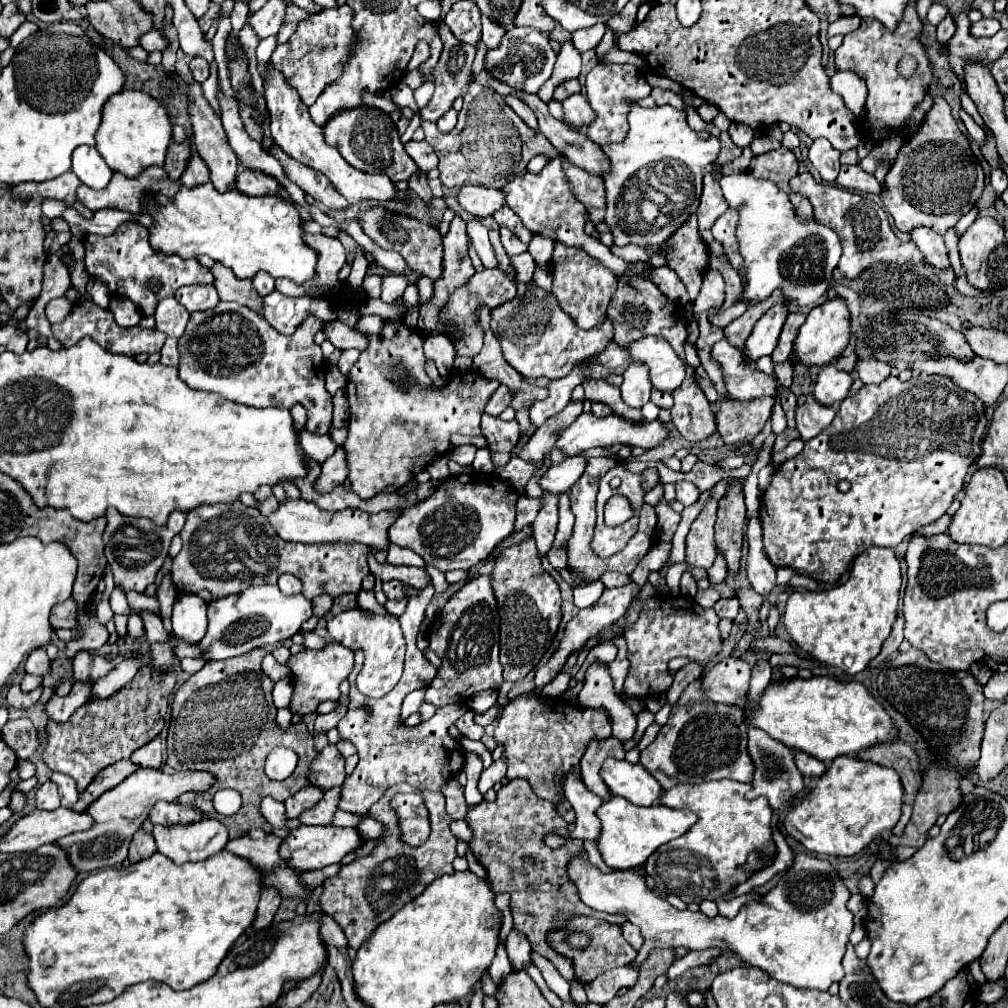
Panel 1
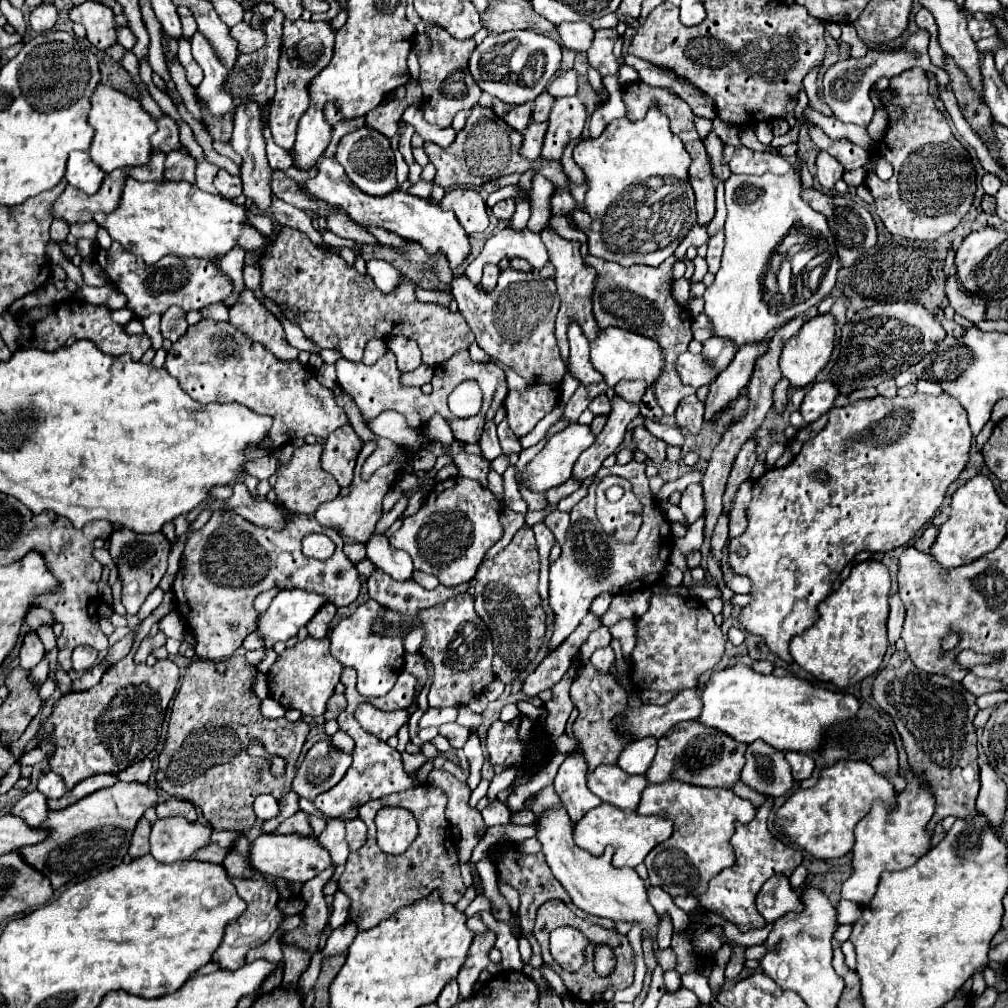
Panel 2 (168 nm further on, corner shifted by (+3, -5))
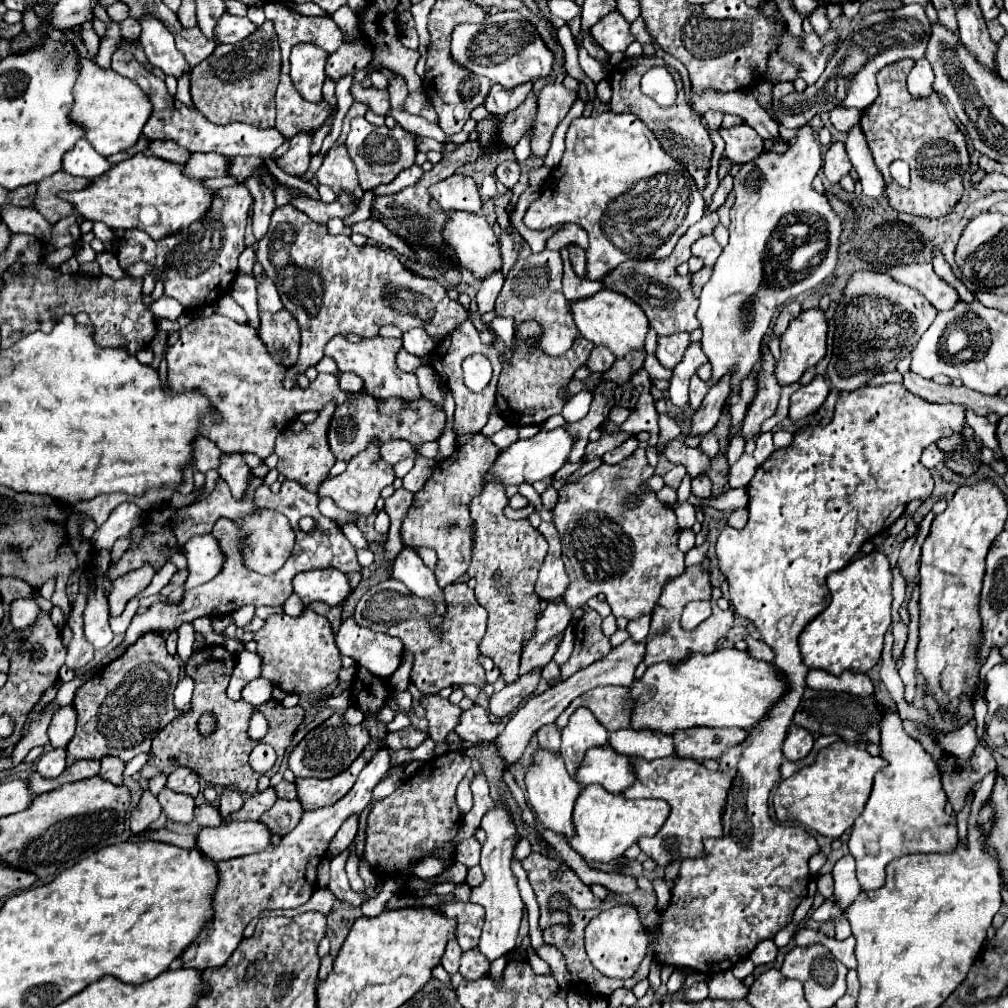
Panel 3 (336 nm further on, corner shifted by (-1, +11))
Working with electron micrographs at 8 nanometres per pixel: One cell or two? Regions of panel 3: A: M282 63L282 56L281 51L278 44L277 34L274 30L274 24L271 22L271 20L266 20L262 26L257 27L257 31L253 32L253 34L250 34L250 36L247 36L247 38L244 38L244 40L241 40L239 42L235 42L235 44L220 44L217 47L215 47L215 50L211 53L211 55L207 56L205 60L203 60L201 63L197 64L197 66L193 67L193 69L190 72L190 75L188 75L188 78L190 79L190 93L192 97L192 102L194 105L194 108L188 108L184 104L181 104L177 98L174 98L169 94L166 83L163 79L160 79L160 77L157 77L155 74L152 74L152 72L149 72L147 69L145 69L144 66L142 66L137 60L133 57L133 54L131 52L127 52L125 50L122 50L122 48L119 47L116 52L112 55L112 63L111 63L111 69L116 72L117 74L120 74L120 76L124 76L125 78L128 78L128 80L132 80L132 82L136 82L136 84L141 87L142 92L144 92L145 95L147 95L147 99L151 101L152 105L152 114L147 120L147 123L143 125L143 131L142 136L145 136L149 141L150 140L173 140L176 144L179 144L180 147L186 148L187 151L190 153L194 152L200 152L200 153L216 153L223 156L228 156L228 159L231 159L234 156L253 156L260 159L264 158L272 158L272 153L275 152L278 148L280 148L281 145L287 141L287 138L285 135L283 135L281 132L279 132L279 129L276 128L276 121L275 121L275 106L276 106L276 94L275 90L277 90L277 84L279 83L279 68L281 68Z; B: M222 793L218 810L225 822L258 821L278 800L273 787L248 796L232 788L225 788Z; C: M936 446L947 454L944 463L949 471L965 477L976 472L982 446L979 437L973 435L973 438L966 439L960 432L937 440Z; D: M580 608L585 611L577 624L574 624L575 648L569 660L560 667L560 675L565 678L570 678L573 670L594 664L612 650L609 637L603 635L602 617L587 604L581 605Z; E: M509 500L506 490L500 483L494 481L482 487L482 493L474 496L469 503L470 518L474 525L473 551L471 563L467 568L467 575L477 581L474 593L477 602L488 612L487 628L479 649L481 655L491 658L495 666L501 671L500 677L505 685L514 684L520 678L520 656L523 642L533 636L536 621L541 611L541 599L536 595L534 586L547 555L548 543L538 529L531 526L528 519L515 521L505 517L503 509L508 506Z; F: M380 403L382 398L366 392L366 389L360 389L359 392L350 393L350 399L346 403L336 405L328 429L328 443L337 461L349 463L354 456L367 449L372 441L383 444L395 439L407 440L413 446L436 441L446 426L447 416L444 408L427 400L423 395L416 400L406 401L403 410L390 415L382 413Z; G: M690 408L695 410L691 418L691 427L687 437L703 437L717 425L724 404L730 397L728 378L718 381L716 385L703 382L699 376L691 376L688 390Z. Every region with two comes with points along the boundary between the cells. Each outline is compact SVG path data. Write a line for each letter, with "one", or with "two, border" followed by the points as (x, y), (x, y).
A: two, border (194, 107), (215, 123), (243, 121), (259, 127), (275, 127)
B: two, border (245, 796), (240, 808), (224, 818)
C: one
D: one
E: one
F: one
G: two, border (710, 385), (702, 398), (696, 411)

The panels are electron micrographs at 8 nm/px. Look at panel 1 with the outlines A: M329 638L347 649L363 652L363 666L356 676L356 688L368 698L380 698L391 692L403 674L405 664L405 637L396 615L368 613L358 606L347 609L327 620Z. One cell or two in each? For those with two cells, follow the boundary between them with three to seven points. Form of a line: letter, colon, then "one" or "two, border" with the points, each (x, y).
A: one

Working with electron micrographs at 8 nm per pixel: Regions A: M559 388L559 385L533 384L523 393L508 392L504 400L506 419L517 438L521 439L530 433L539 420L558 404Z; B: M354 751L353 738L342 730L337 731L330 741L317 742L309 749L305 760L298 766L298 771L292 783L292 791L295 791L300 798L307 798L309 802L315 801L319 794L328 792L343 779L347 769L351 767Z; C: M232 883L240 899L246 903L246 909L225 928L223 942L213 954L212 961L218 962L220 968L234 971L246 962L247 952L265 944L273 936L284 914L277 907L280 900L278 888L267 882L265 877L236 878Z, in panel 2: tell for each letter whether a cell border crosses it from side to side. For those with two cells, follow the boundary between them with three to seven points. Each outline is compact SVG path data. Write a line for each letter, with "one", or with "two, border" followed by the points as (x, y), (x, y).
A: one
B: two, border (330, 740), (335, 747), (351, 755)
C: one

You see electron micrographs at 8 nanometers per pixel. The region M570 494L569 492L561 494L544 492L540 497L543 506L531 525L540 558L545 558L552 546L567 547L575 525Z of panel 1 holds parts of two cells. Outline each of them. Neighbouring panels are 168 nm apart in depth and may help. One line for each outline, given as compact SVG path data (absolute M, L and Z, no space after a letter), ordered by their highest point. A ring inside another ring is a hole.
M543 493L540 497L543 506L541 506L541 511L539 511L537 518L531 525L540 558L547 556L548 551L553 546L558 530L558 496L559 494L555 493Z
M564 492L558 496L559 526L553 547L567 547L569 537L572 536L575 516L572 514L570 506L570 494L569 492Z

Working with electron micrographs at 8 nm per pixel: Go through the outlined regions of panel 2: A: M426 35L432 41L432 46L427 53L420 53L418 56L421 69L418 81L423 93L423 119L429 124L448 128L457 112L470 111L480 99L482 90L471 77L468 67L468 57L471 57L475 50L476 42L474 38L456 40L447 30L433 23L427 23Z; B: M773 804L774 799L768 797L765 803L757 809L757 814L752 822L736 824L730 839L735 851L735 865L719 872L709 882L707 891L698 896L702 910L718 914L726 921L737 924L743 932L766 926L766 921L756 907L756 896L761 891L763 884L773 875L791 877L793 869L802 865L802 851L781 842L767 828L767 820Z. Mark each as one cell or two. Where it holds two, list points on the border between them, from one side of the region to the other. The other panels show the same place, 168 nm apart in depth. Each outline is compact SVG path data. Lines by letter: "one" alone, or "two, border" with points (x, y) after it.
A: one
B: one

